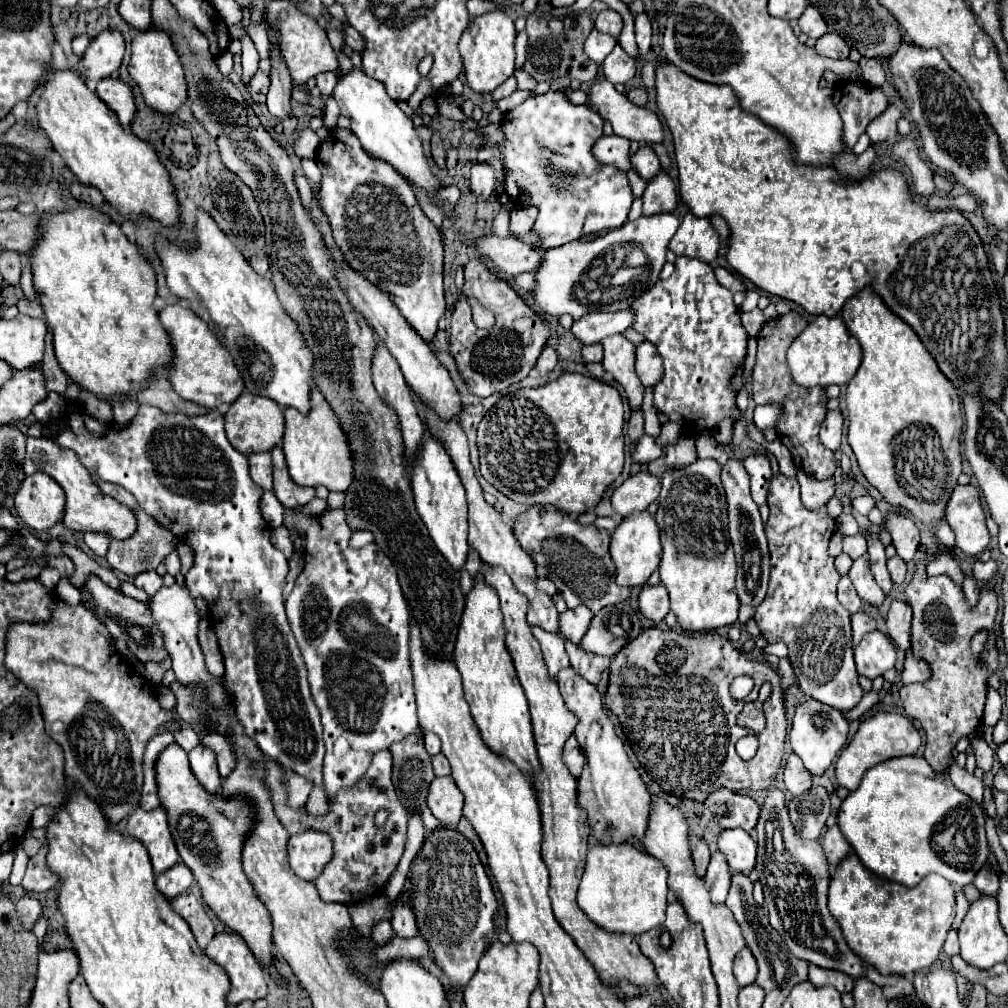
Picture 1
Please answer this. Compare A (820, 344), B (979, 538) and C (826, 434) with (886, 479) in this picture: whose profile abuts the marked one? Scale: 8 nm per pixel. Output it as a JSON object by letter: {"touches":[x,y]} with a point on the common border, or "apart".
{"A":{"touches":[859,345]},"B":{"touches":[947,502]},"C":{"touches":[845,424]}}

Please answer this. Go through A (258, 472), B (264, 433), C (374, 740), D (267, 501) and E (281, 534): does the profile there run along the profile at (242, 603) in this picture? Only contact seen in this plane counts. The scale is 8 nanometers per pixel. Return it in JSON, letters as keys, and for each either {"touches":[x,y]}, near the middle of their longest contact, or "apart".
{"A":{"touches":[251,476]},"B":{"touches":[228,439]},"C":{"touches":[311,695]},"D":{"touches":[261,512]},"E":{"touches":[276,547]}}

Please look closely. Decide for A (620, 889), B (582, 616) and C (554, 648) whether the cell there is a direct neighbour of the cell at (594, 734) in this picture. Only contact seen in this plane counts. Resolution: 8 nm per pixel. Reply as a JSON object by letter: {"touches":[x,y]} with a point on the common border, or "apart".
{"A":{"touches":[616,844]},"B":"apart","C":{"touches":[561,669]}}

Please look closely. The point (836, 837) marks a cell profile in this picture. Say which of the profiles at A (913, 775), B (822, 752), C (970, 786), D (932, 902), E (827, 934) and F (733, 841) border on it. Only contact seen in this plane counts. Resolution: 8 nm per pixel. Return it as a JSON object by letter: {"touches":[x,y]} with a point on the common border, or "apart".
{"A":{"touches":[845,837]},"B":"apart","C":"apart","D":{"touches":[843,858]},"E":{"touches":[824,854]},"F":"apart"}

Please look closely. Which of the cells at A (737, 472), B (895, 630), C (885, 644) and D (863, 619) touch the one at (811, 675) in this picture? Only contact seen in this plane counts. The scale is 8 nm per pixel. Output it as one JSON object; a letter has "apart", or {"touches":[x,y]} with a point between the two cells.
{"A":{"touches":[769,563]},"B":"apart","C":{"touches":[854,661]},"D":{"touches":[851,630]}}

